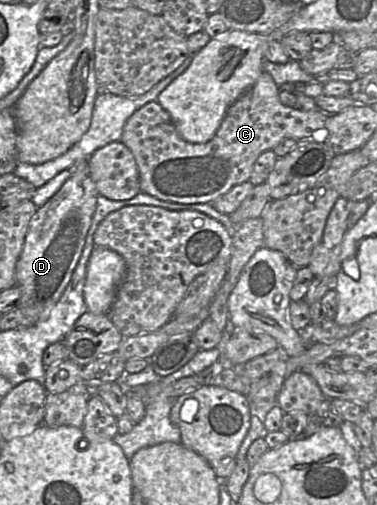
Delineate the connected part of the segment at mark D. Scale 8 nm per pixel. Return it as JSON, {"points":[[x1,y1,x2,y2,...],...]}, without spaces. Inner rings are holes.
{"points":[[87,159,86,161,80,160,77,169,73,169,71,166,69,170,71,177,44,206,37,209,31,219,23,249,16,264,16,286,21,291,20,306,36,310,39,321,47,318,47,313,59,301,72,278,85,245,99,195,96,185,89,175]]}

